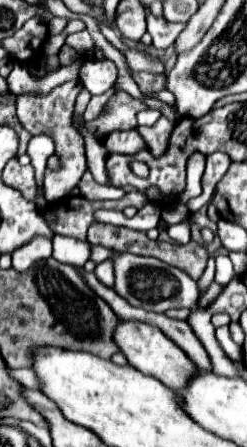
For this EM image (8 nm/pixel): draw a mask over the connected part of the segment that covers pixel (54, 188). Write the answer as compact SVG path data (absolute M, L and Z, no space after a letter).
M65 82L47 96L19 96L17 98L17 118L21 126L33 136L45 134L45 136L51 136L55 142L55 156L59 158L59 168L45 170L43 192L45 192L47 202L59 202L59 198L65 198L67 194L71 194L71 190L77 188L77 184L81 182L87 170L81 134L75 128L71 128L71 114L73 114L75 98L81 90L83 86L79 86L79 82Z

